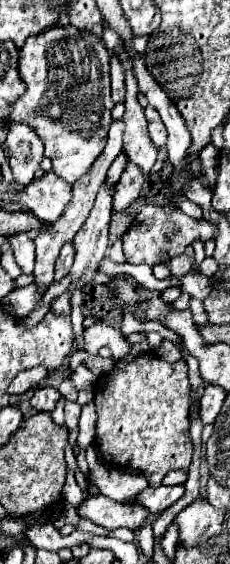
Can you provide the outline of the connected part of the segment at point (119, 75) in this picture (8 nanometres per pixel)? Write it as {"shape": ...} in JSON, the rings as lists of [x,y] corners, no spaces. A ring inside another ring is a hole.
{"shape":[[[115,54],[111,56],[111,92],[113,92],[113,102],[123,102],[125,78],[123,78],[123,66],[119,64],[119,58],[115,58]]]}

